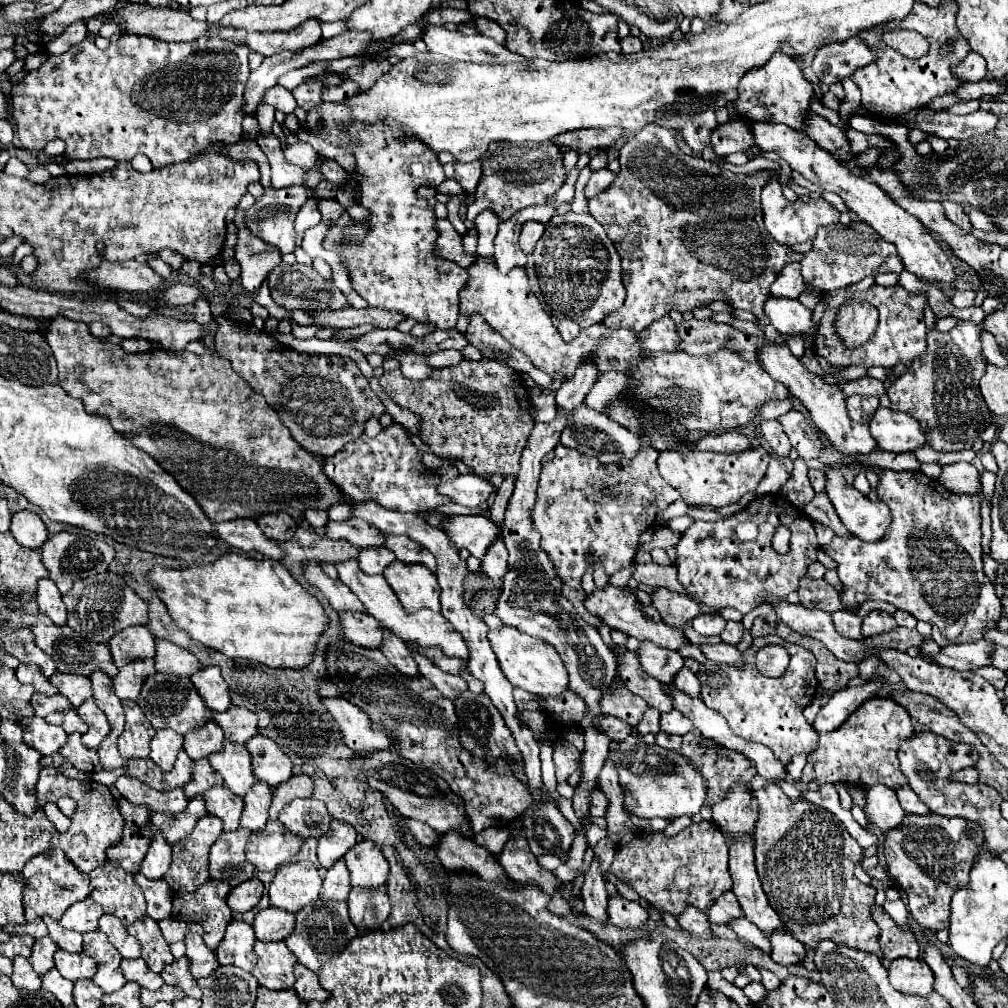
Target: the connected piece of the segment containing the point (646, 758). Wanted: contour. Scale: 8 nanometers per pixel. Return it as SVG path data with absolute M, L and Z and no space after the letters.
M632 734L632 738L622 742L618 780L624 796L624 810L638 818L678 818L696 814L706 798L706 786L700 772L696 772L680 752L664 750L658 744L646 744L638 734Z

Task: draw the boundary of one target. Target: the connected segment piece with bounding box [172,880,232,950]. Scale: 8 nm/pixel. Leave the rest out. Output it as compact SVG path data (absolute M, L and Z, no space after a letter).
M208 880L192 894L176 894L172 918L182 922L198 922L204 926L204 942L208 948L218 950L224 930L230 924L232 912L226 904L230 886L220 880Z

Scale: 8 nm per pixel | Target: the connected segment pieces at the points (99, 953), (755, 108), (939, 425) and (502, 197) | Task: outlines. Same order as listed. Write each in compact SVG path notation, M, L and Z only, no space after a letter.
M100 930L84 934L84 952L96 960L98 970L92 976L92 982L98 984L106 994L120 990L126 984L120 970L122 956L116 952L116 948L108 942L108 938Z
M774 54L762 68L750 70L740 81L738 96L734 100L736 112L752 122L782 122L790 128L800 130L802 120L810 114L810 98L814 90L810 82L802 76L798 64L784 54Z
M970 320L958 322L950 332L928 332L928 346L922 356L888 388L892 410L910 414L922 424L930 448L938 452L970 450L974 440L992 424L992 414L982 400L978 382L984 376L986 360L980 348L982 326Z
M490 144L490 148L482 154L482 170L484 176L474 192L472 202L468 204L466 218L474 222L478 212L492 210L498 218L506 220L518 210L534 204L546 204L546 198L554 194L564 184L564 166L562 154L556 144Z

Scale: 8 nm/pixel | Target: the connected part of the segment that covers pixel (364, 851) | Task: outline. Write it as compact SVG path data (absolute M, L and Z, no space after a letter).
M358 840L358 844L344 856L344 862L356 888L380 888L388 878L388 862L382 852L370 840Z

